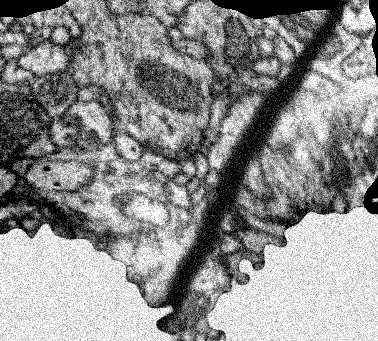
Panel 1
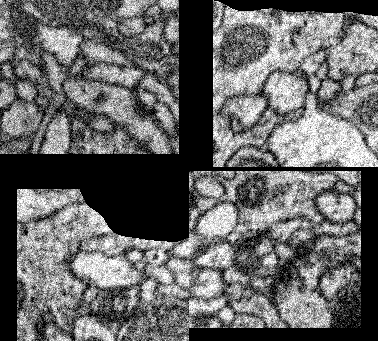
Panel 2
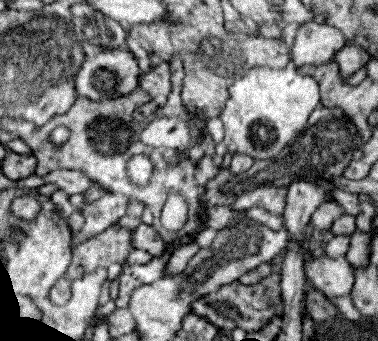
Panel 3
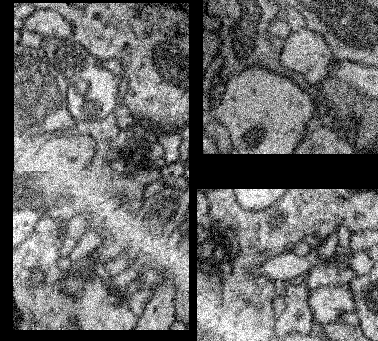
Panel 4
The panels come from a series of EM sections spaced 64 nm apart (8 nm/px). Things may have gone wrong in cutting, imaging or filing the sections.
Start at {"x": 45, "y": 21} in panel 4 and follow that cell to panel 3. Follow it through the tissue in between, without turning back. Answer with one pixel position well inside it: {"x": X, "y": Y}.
{"x": 126, "y": 7}

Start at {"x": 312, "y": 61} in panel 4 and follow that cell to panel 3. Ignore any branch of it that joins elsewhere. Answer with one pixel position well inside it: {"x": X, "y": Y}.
{"x": 314, "y": 43}

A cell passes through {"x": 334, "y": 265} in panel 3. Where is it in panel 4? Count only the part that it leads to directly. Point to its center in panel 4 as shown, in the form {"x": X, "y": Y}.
{"x": 328, "y": 303}

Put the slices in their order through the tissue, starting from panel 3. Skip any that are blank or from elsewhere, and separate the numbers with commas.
3, 2, 1, 4

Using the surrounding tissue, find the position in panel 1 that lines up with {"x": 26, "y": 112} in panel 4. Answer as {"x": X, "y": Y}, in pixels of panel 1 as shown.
{"x": 9, "y": 145}

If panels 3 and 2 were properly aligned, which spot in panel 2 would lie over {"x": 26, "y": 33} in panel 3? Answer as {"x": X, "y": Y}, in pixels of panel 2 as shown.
{"x": 183, "y": 320}

